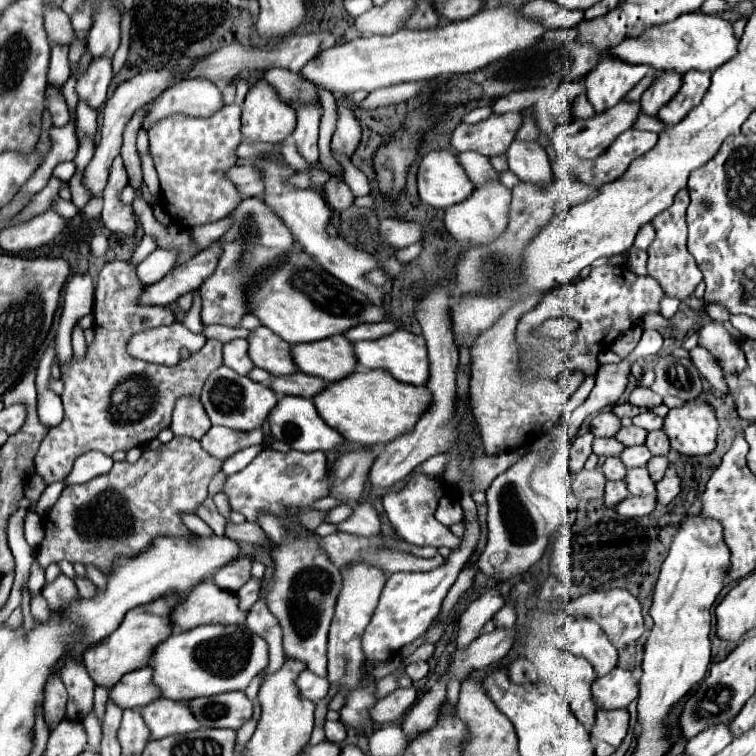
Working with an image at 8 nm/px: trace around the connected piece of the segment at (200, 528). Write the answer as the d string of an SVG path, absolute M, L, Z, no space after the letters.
M186 515L184 523L186 523L196 535L200 535L200 537L212 537L212 535L214 535L214 531L212 531L198 515Z

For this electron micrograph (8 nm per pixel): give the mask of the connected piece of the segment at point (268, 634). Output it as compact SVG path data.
M258 599L246 619L246 627L250 631L256 631L256 635L264 637L264 641L268 643L268 657L270 663L266 667L266 673L274 673L282 667L284 663L284 651L282 651L282 629L278 627L278 619L270 613L270 609L266 607L264 599Z

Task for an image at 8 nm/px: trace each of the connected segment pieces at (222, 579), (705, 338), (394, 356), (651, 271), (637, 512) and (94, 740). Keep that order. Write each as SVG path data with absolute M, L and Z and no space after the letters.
M240 555L234 561L220 567L214 575L216 585L220 589L232 591L232 593L236 593L248 579L250 579L250 559L244 555Z
M708 323L699 329L699 345L704 345L712 355L716 355L728 371L744 369L744 355L732 343L732 337L724 331L722 323Z
M396 331L388 337L376 339L376 341L358 341L354 343L354 351L358 357L358 363L368 369L384 369L400 383L412 383L412 385L426 385L430 375L430 363L428 363L428 349L422 335L414 335L410 331Z
M680 189L674 197L674 203L660 215L656 215L656 219L652 219L656 239L647 251L648 274L660 284L666 295L680 300L691 296L702 281L702 273L686 249L686 207L688 207L688 189Z
M630 495L628 499L624 499L624 503L616 507L616 511L626 517L646 517L654 509L656 509L656 495L646 495L646 497Z
M92 709L83 720L83 724L87 733L88 743L91 743L93 746L92 749L98 752L100 741L102 739L102 729L101 724L95 715L94 709Z

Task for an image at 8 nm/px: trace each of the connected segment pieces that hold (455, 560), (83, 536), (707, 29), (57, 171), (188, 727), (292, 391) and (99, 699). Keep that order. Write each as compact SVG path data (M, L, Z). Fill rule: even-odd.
M464 521L464 523L466 523L466 535L462 539L462 547L452 551L452 555L446 559L446 565L428 573L400 571L388 577L382 589L378 607L374 609L374 615L362 635L362 651L366 661L386 661L394 653L398 653L404 645L422 637L432 625L432 621L438 617L448 589L454 585L458 573L468 563L468 557L476 549L476 543L480 537L480 527L476 521Z
M174 437L170 443L164 443L160 449L144 449L138 463L114 463L112 471L100 477L94 477L82 485L68 485L56 505L44 517L44 531L46 537L38 547L36 563L38 567L46 569L50 563L82 563L94 565L102 573L112 569L112 563L118 555L122 557L136 557L150 543L158 537L188 537L192 539L194 533L182 523L182 513L196 513L196 509L208 497L208 483L210 479L222 469L222 459L208 455L200 441L188 437Z
M684 13L678 19L664 23L660 27L650 27L646 35L636 39L624 39L618 47L610 51L628 59L628 63L648 63L650 67L672 67L682 75L690 69L696 71L714 71L720 65L728 63L738 53L738 39L734 35L732 23L718 15L704 13Z
M73 161L59 163L53 171L53 175L61 181L69 181L76 171L76 166Z
M160 697L150 705L142 707L140 713L150 729L150 741L164 739L170 735L184 735L200 729L200 723L192 719L188 705L182 701L170 701L166 697Z
M296 373L296 375L290 375L290 377L276 377L270 387L278 395L296 395L296 397L312 399L314 395L318 395L326 387L326 381L318 379L314 375Z
M96 685L96 689L94 689L94 709L96 709L96 715L98 715L100 721L104 717L104 699L108 699L108 689Z

